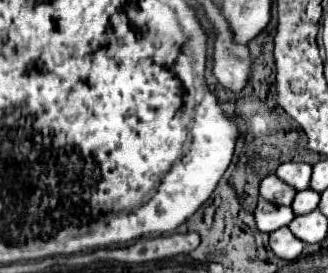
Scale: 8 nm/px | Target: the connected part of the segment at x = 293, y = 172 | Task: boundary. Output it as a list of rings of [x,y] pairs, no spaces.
[[[287,162],[287,164],[281,164],[275,174],[279,178],[283,178],[285,182],[289,182],[289,186],[293,186],[297,190],[305,190],[305,188],[309,188],[311,166],[305,162]]]

